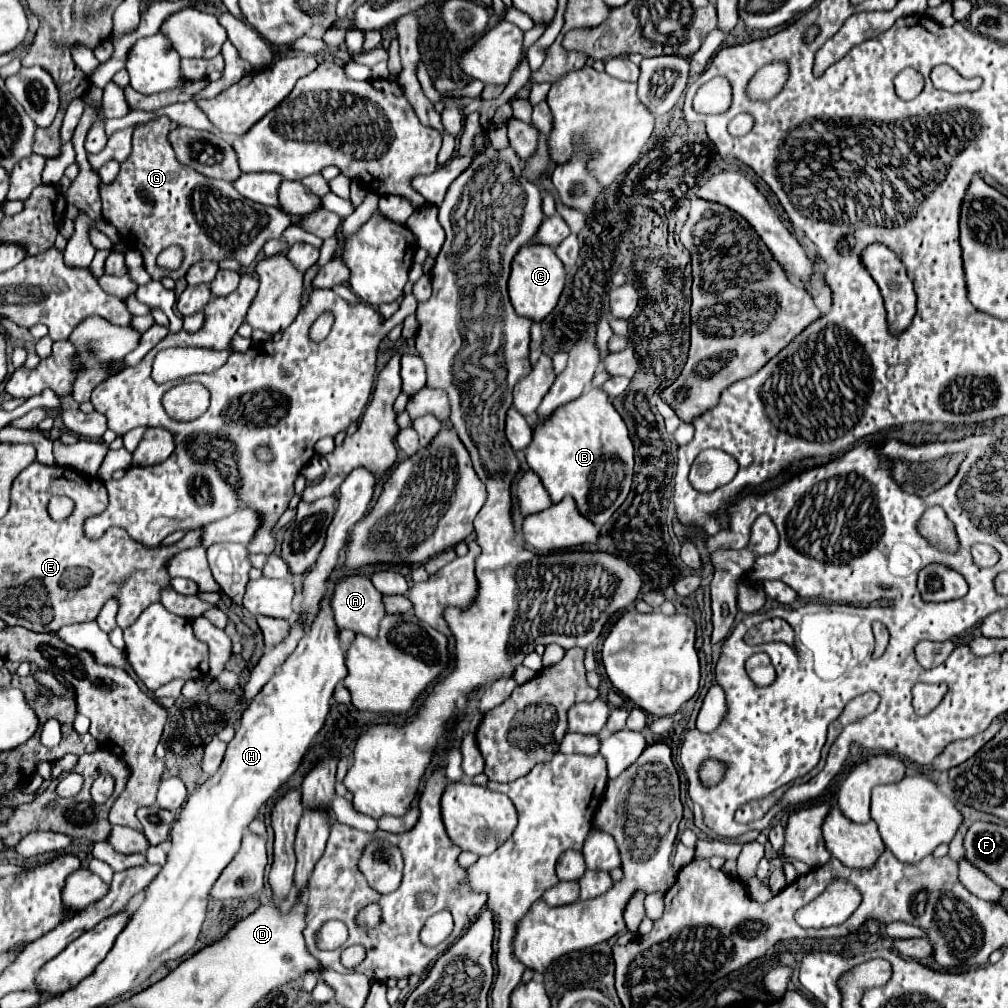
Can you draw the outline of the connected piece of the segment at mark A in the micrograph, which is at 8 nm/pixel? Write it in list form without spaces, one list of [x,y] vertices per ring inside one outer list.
[[[363,574],[345,576],[335,584],[331,608],[339,628],[349,628],[369,638],[377,636],[379,620],[385,616],[381,592]]]

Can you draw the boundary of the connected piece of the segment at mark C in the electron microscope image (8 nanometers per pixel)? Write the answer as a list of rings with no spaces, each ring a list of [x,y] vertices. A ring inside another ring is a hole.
[[[529,242],[515,254],[515,258],[511,262],[511,276],[507,282],[507,290],[509,290],[511,304],[519,316],[531,318],[533,322],[543,320],[555,308],[555,304],[561,296],[563,284],[565,284],[565,268],[557,260],[553,248],[549,248],[545,244]]]

